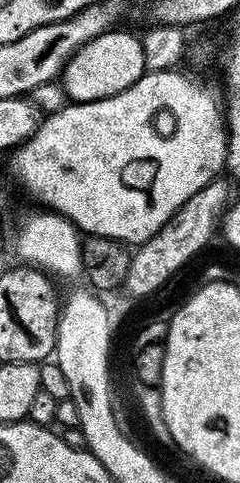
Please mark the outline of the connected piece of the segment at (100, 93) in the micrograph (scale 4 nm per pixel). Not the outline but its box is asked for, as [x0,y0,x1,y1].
[61,27,148,102]

